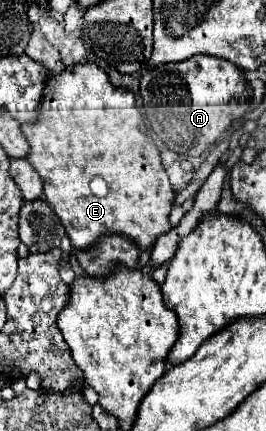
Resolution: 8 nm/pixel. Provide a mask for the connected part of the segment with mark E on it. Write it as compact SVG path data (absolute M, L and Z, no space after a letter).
M96 64L68 66L62 74L52 76L46 84L38 120L34 124L24 124L22 132L30 144L28 162L44 184L44 200L62 220L76 250L88 250L98 238L112 234L122 234L134 240L140 250L146 250L154 246L158 236L172 230L168 216L174 202L174 190L160 162L160 150L148 136L134 94L114 88L106 72Z

